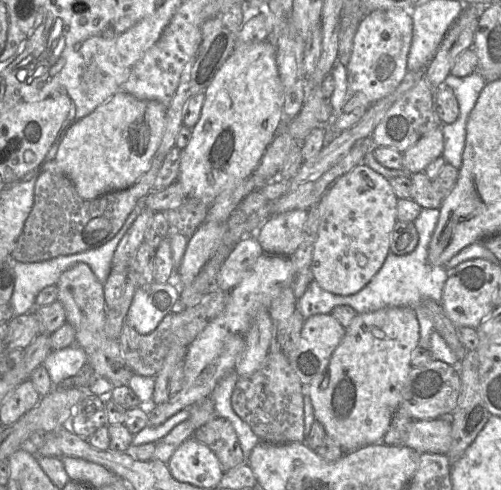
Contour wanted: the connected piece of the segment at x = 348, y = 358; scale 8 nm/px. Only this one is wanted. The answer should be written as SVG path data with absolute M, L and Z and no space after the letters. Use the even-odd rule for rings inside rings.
M387 307L358 313L346 328L345 336L335 349L326 370L308 385L315 421L320 422L344 454L363 446L382 442L391 421L400 408L403 390L412 368L411 359L419 345L420 324L415 310L409 307Z

